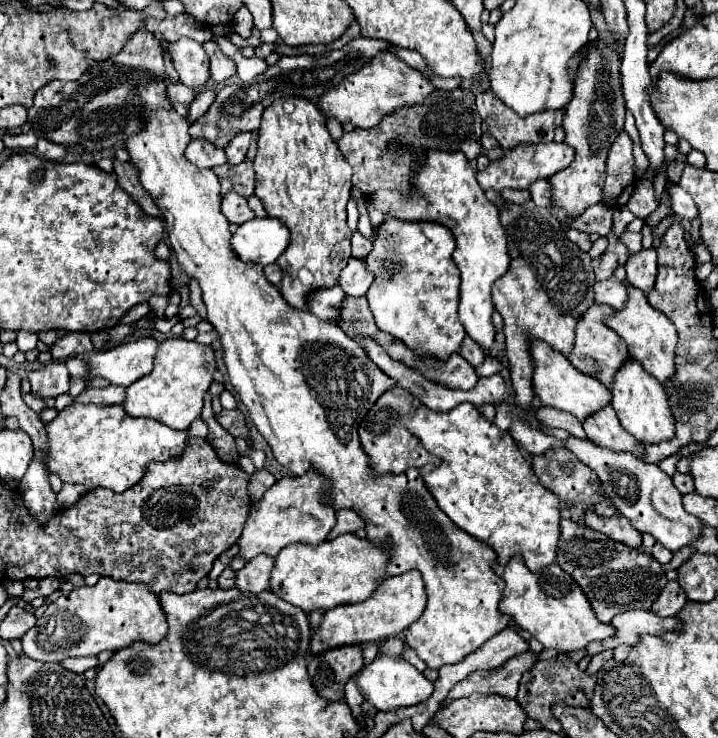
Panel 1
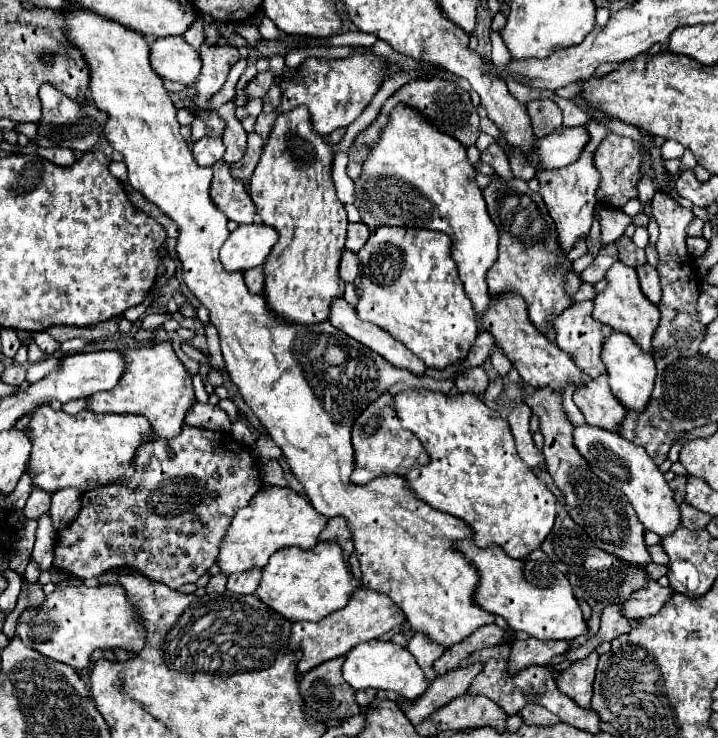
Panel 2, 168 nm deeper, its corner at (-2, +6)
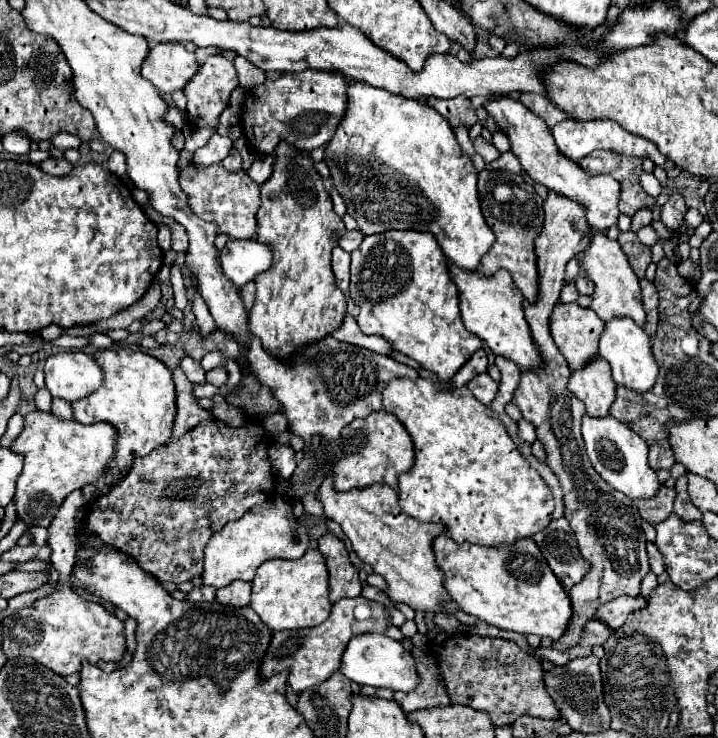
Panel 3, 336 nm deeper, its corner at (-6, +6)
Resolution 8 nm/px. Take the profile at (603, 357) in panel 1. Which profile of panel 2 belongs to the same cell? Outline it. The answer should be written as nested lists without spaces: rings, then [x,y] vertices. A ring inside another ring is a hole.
[[[583,301],[583,303],[573,303],[573,307],[565,309],[557,319],[555,319],[555,333],[557,339],[555,343],[567,351],[567,355],[575,361],[575,365],[589,377],[599,377],[603,373],[607,373],[607,369],[603,367],[603,359],[601,359],[601,351],[603,351],[603,343],[607,339],[607,335],[613,333],[611,327],[595,321],[591,317],[593,313],[593,301]]]

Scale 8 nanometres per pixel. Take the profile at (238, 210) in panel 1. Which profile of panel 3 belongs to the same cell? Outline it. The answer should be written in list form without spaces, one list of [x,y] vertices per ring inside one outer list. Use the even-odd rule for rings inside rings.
[[[191,163],[179,173],[179,185],[183,185],[187,205],[193,213],[203,221],[217,223],[217,235],[227,235],[231,241],[235,241],[235,239],[251,239],[257,233],[255,215],[261,207],[259,185],[245,171],[229,173],[223,171],[223,165],[219,163],[207,167]]]

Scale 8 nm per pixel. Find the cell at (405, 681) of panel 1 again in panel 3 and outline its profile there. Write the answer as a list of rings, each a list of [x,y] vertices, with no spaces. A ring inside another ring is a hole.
[[[363,633],[353,637],[341,657],[341,673],[357,685],[387,687],[391,691],[413,691],[419,683],[411,653],[399,641],[385,637],[383,633]]]

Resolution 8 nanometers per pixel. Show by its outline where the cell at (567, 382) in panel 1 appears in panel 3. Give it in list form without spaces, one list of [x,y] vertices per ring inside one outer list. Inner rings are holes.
[[[449,263],[449,275],[459,289],[459,307],[467,331],[485,341],[485,345],[495,355],[503,355],[515,361],[521,369],[535,369],[543,365],[543,359],[529,335],[529,327],[523,315],[523,295],[513,285],[509,271],[497,271],[495,275],[485,277],[477,271],[459,271],[459,267]]]

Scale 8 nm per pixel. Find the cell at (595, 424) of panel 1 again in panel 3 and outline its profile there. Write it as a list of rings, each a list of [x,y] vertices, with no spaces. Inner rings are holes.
[[[603,357],[591,359],[587,367],[573,371],[567,389],[575,393],[591,417],[609,415],[609,407],[615,401],[615,381],[611,379],[611,367],[603,363]]]

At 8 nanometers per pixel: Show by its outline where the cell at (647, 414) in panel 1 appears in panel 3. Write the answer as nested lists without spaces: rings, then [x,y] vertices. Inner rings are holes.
[[[619,317],[619,319],[611,319],[605,323],[605,329],[599,339],[599,355],[611,365],[613,381],[617,385],[629,387],[637,393],[645,393],[653,387],[657,379],[657,363],[651,353],[651,339],[633,319]]]

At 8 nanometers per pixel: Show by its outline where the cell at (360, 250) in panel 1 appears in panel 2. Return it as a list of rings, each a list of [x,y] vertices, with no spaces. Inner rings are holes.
[[[361,221],[359,223],[351,223],[349,225],[349,233],[347,233],[347,249],[349,251],[353,251],[353,253],[357,253],[365,243],[367,243],[367,239],[369,239],[369,235],[371,235],[371,229],[367,227],[367,225],[363,225]]]

